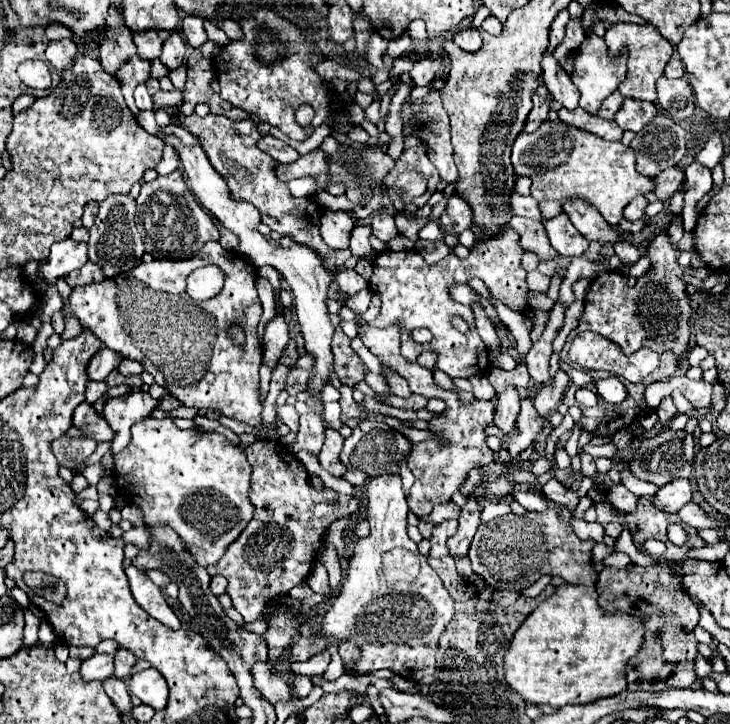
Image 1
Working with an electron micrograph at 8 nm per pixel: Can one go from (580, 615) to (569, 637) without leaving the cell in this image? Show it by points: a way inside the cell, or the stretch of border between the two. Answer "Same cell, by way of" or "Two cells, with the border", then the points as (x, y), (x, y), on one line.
Same cell, by way of (569, 622)

